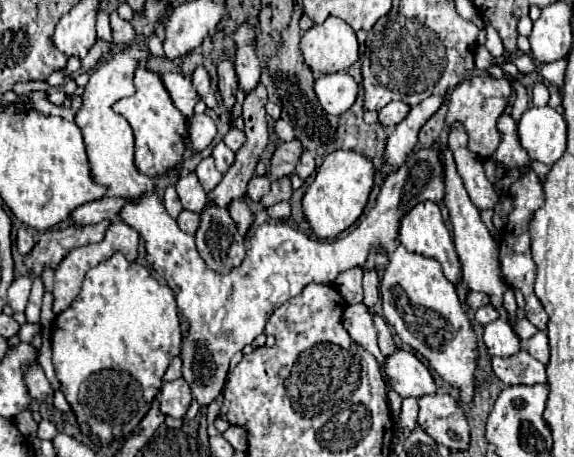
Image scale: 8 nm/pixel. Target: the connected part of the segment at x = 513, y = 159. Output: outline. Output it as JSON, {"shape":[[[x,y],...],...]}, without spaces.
{"shape":[[[502,114],[498,128],[502,130],[502,142],[498,150],[492,154],[496,162],[502,162],[506,168],[512,166],[524,166],[530,164],[526,154],[522,154],[522,146],[518,146],[518,136],[516,136],[516,122],[512,120],[510,114]]]}

